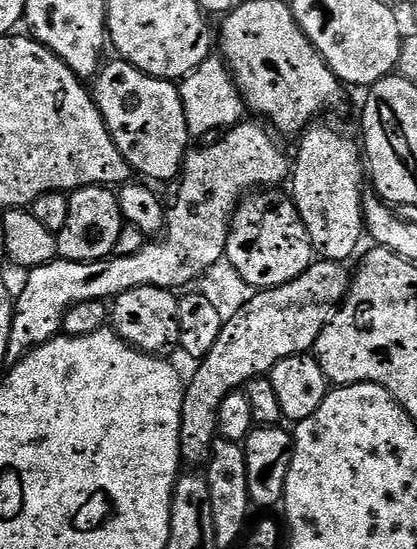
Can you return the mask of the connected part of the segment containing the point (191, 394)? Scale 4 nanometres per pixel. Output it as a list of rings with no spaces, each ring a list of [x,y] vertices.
[[[316,259],[311,262],[297,279],[285,283],[281,287],[260,289],[237,311],[233,319],[224,321],[221,335],[217,335],[217,343],[213,343],[213,351],[198,362],[195,374],[189,377],[183,391],[183,410],[181,411],[181,439],[179,440],[179,456],[188,466],[203,467],[211,460],[211,448],[219,431],[217,415],[225,395],[242,390],[254,377],[265,377],[271,368],[281,359],[302,357],[310,354],[315,348],[321,331],[333,319],[333,315],[343,304],[351,288],[352,270],[342,261]]]

